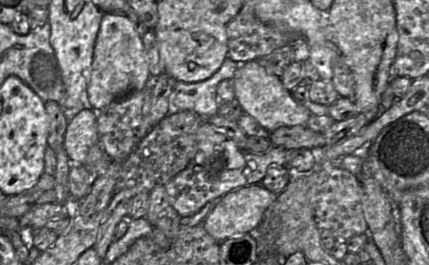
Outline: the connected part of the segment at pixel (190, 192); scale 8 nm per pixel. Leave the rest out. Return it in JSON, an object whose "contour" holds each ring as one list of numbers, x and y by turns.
{"contour":[[203,120,197,132,197,152,187,167,165,184,172,207,180,217,192,216,208,202,217,201,228,192,240,187,260,184,268,168,287,166,299,154,298,149,272,146,264,154,252,154,239,149,208,120]]}

